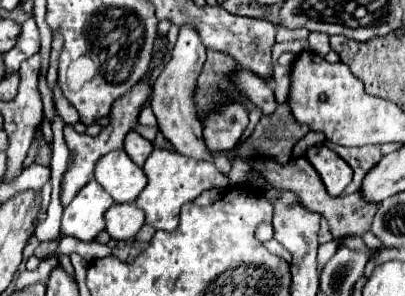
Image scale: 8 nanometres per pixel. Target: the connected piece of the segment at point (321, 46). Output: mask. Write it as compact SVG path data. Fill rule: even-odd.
M312 33L310 37L308 37L308 43L310 43L310 49L312 51L316 51L316 53L320 53L322 57L330 51L330 41L328 41L330 37L328 35L320 35L320 33Z

